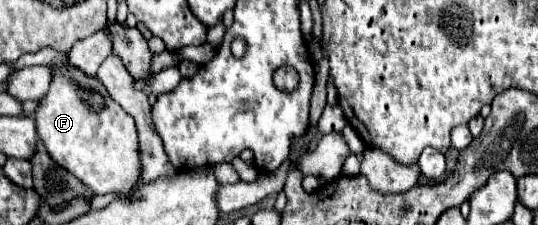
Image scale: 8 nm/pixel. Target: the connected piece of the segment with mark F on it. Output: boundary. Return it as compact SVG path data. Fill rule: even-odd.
M69 63L53 65L51 67L51 87L47 95L39 99L33 119L37 125L37 135L45 143L53 161L57 161L77 179L81 179L95 195L121 193L123 197L127 197L133 193L133 187L141 179L135 123L121 107L117 107L117 103L113 103L111 95L105 91L105 87L101 87L101 81L97 77L91 77L83 73L79 67L73 67Z

